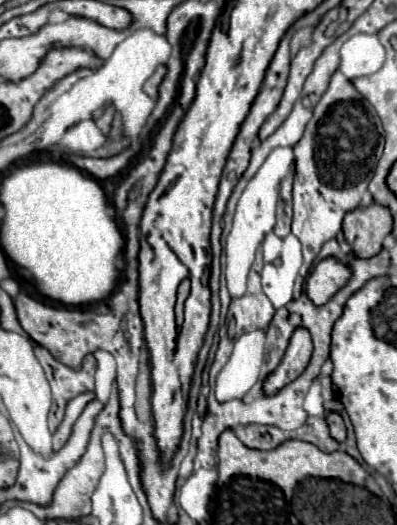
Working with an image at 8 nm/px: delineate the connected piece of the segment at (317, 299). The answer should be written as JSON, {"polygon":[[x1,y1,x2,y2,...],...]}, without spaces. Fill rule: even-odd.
{"polygon":[[323,259,315,265,313,273,306,280,306,294,315,305,327,303,349,279,349,269,337,259],[315,293,315,295,313,295],[319,293,319,295,317,295]]}

